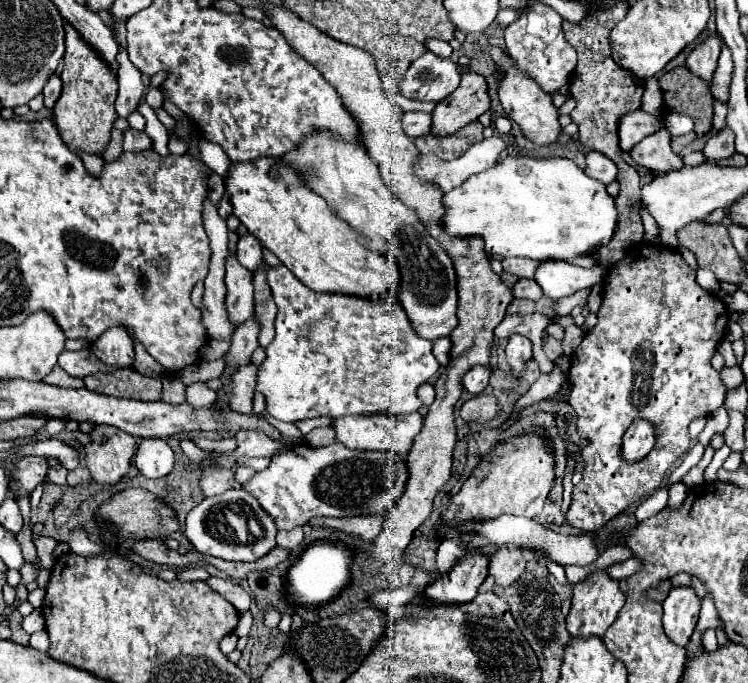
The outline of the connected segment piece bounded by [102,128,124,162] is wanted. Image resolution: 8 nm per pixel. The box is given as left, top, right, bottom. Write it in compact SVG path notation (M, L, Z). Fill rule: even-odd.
M116 128L112 130L112 140L110 140L106 152L102 154L104 162L114 162L114 160L120 158L120 154L122 154L122 136L124 134L120 130L116 130Z

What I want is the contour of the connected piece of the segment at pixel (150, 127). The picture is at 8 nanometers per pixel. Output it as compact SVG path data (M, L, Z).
M140 100L140 104L138 104L136 110L146 118L146 134L154 140L154 150L156 150L160 156L168 156L168 154L170 154L168 149L170 136L168 136L166 126L156 118L154 110L152 110L144 100Z

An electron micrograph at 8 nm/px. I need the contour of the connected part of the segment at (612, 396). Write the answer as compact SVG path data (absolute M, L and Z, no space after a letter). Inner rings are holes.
M638 242L618 264L608 268L598 324L584 336L582 344L572 354L574 364L570 368L568 404L576 412L578 434L588 440L582 448L586 468L580 484L572 490L572 504L566 514L574 528L582 532L598 532L608 520L658 490L666 470L690 448L688 424L698 416L710 416L724 404L726 386L722 384L720 374L710 366L710 358L714 356L718 342L724 338L728 318L730 314L724 302L696 284L694 270L674 248ZM636 418L646 418L654 424L656 444L642 460L626 462L620 456L620 444L626 428Z

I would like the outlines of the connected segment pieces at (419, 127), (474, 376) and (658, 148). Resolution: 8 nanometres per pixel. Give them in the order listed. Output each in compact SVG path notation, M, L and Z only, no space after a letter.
M404 112L402 128L410 138L420 138L430 134L430 114L428 112Z
M482 366L470 368L470 370L462 376L462 386L464 386L464 390L468 390L470 394L480 394L480 392L488 386L490 374L492 374L490 368L482 368Z
M668 130L662 132L654 132L650 136L646 136L646 140L638 142L636 148L632 148L630 158L640 164L646 166L648 170L656 170L656 172L670 172L674 168L682 168L682 158L676 156L670 150L670 134Z

